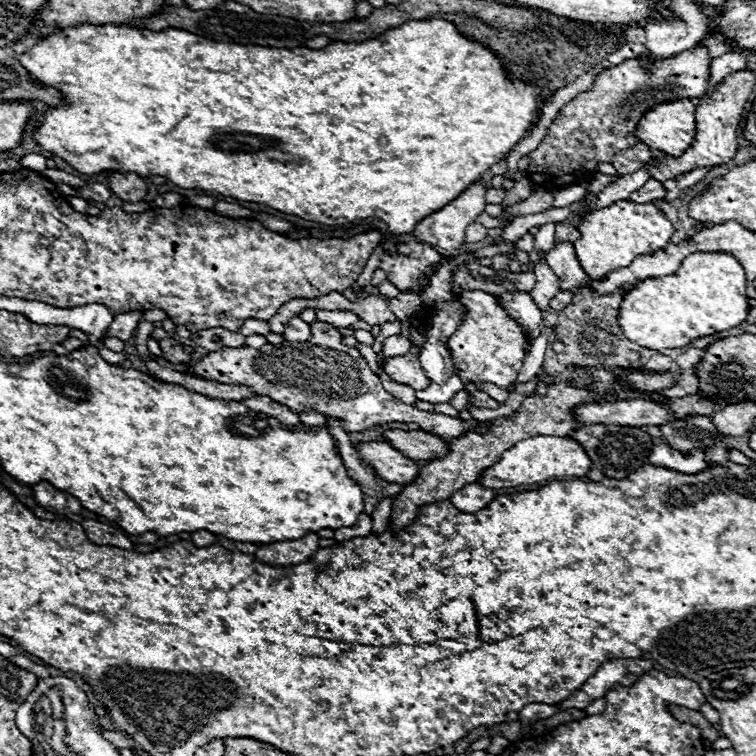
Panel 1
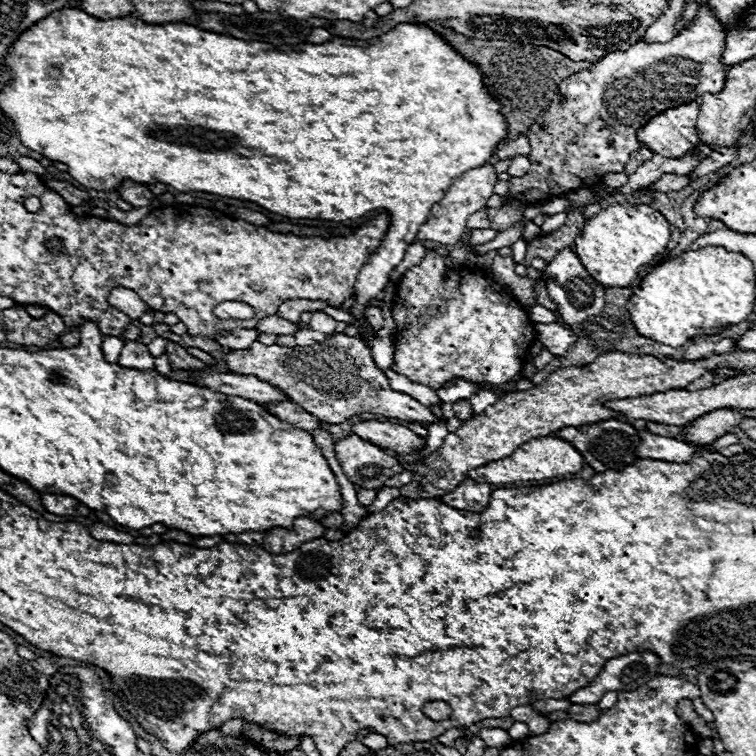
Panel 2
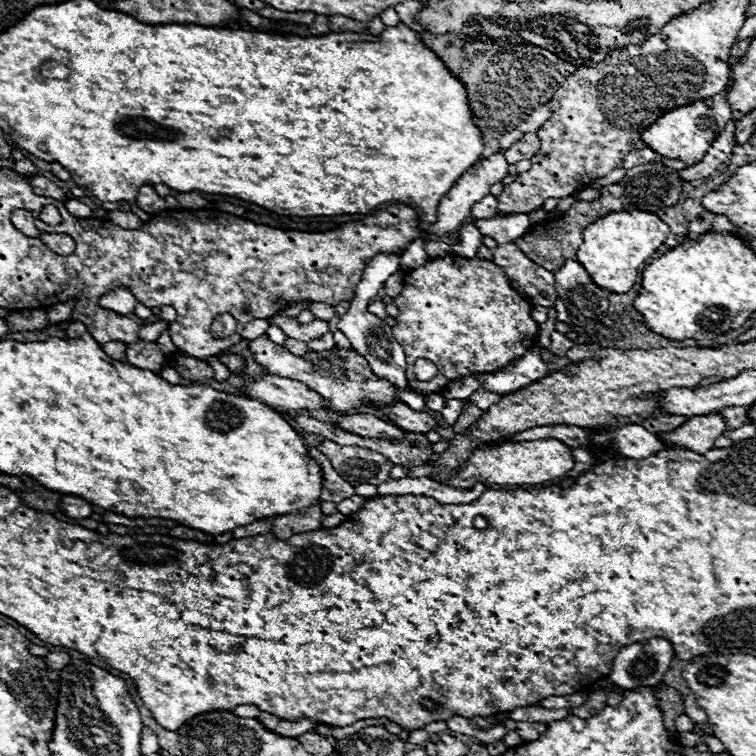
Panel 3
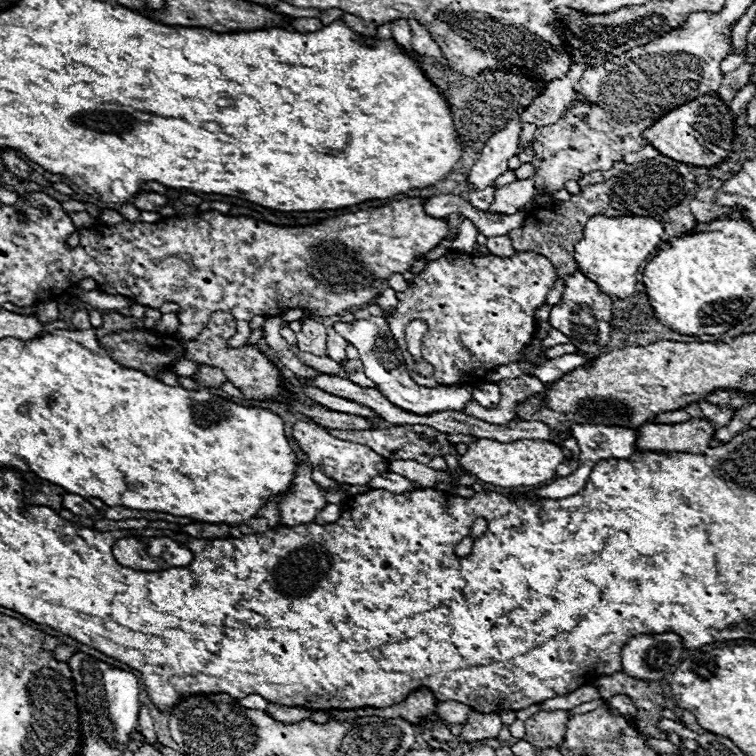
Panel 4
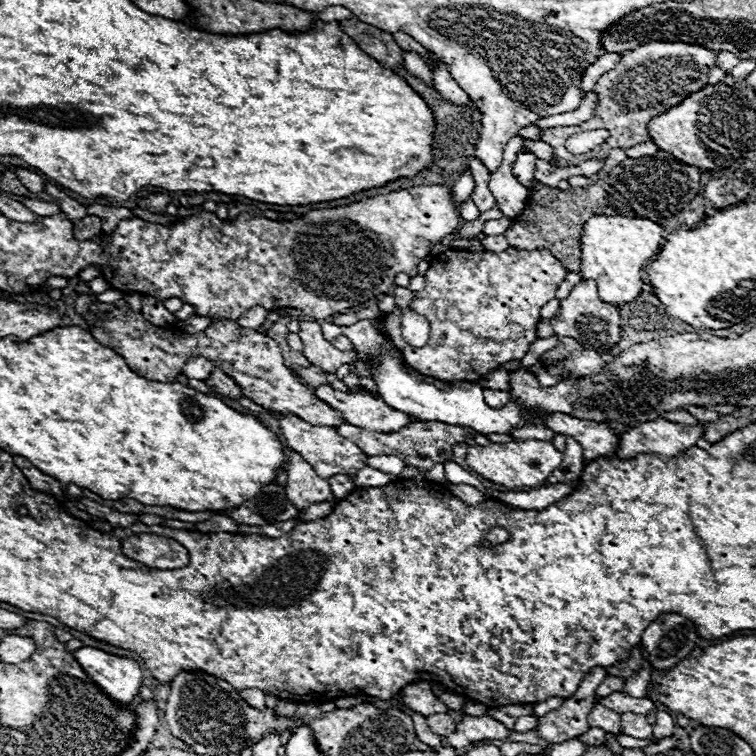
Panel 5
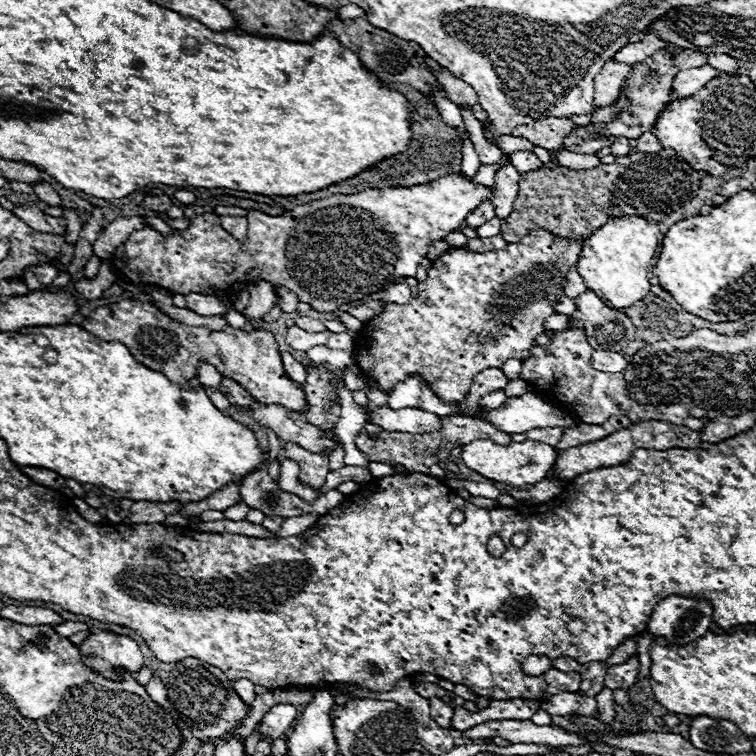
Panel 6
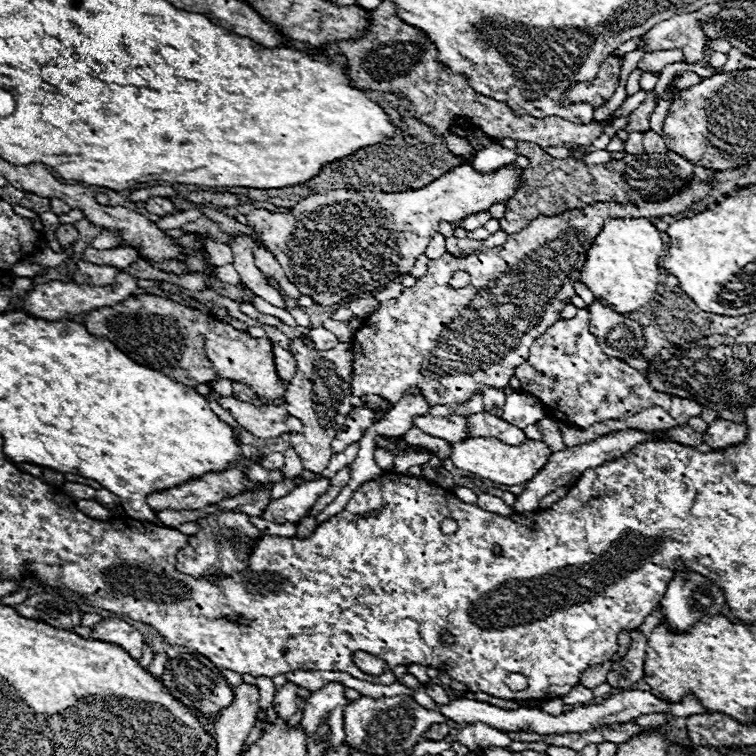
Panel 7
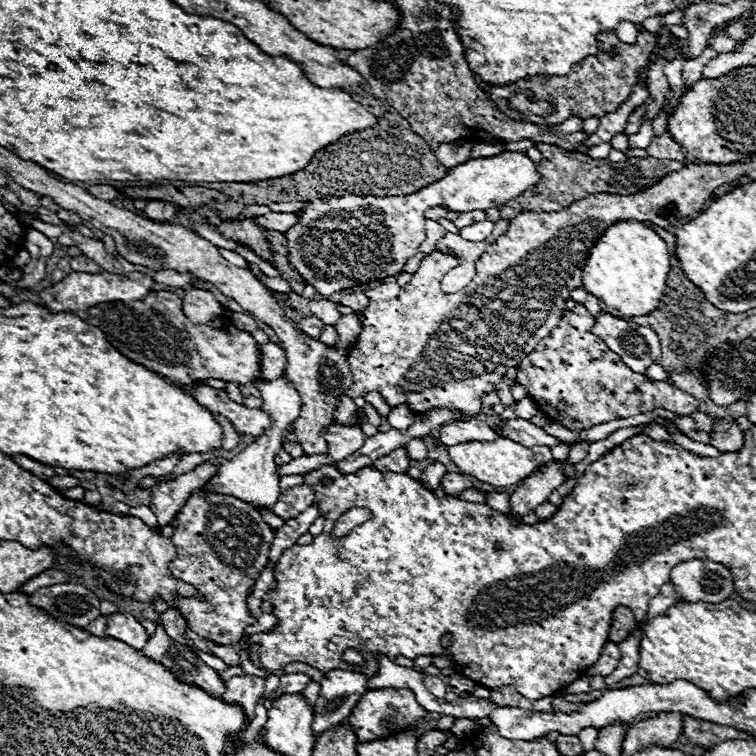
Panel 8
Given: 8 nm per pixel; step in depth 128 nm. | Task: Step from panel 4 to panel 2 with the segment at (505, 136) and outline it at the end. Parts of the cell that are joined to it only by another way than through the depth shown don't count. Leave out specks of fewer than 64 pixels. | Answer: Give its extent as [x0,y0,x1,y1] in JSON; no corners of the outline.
[416,164,498,244]

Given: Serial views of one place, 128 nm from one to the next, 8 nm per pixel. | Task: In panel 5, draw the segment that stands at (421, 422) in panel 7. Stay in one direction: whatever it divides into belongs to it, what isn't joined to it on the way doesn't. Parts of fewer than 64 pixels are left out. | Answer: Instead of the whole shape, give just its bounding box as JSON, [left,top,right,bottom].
[298,322,416,434]

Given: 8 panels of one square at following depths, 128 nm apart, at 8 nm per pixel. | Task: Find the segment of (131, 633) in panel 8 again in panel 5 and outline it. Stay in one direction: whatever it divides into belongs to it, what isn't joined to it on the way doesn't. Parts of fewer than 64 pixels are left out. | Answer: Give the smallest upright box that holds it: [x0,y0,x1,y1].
[74,648,142,702]

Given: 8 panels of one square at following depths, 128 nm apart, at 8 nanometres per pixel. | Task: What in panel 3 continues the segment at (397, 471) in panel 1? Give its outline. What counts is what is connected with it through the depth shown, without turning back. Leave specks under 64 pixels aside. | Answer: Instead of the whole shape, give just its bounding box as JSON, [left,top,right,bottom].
[318,440,394,486]

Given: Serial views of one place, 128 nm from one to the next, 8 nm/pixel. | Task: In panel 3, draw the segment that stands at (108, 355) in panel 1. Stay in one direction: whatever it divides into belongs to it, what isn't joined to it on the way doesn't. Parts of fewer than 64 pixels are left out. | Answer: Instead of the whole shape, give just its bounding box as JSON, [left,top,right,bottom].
[126,340,164,372]

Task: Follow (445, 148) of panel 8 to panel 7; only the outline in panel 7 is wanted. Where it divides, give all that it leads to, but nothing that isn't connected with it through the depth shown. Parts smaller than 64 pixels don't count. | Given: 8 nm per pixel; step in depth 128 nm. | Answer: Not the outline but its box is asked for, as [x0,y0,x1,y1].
[444,134,474,160]

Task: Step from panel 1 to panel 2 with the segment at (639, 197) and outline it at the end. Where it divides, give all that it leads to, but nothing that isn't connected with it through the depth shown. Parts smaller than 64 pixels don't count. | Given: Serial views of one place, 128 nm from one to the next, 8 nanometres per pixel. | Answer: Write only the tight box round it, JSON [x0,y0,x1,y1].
[654,174,690,192]

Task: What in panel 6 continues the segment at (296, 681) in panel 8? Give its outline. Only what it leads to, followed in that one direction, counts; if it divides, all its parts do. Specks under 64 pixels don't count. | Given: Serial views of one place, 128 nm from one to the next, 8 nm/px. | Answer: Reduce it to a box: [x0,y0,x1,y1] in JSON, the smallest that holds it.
[260,704,298,738]

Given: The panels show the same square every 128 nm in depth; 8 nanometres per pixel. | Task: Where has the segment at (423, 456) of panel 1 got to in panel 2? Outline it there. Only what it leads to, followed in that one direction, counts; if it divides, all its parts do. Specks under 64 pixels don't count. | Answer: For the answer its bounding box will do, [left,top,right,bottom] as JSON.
[352,420,424,452]

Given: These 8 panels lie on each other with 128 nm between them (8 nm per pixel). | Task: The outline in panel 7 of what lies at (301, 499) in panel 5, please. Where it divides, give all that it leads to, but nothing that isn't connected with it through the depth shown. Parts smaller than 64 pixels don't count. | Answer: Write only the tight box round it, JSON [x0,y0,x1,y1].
[284,338,352,472]

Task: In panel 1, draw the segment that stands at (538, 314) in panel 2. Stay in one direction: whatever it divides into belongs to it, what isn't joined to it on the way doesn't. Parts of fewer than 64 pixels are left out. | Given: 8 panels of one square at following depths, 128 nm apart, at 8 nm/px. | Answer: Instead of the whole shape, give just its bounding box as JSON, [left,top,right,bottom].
[530,253,558,312]

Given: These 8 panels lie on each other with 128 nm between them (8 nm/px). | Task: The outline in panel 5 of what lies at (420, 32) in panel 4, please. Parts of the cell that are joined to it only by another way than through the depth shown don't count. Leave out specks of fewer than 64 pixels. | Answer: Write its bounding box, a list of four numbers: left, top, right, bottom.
[430,54,468,106]

